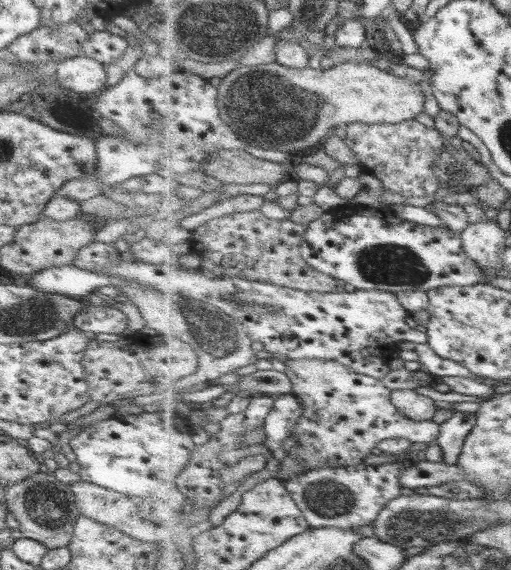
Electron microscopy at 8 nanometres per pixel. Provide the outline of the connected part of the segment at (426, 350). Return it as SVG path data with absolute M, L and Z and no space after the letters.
M416 344L414 350L418 355L418 362L421 364L422 369L434 375L437 379L445 376L467 377L471 380L477 378L477 375L466 366L441 358L428 344Z

